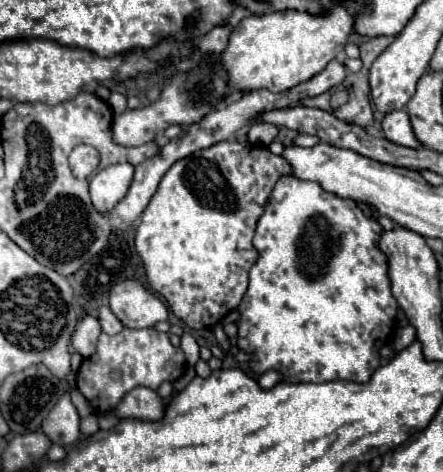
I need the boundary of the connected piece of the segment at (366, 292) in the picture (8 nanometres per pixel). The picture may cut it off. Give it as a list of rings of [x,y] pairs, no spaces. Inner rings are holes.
[[[294,175],[278,179],[256,225],[252,243],[258,251],[258,261],[250,269],[248,291],[238,305],[240,317],[236,321],[236,345],[244,353],[250,353],[250,369],[254,373],[260,375],[274,369],[282,373],[282,381],[286,383],[334,379],[366,383],[372,377],[372,373],[380,367],[378,351],[386,343],[398,313],[398,303],[390,291],[388,259],[378,247],[382,233],[384,229],[380,223],[370,221],[356,201],[334,197],[318,183],[302,181]],[[318,219],[324,219],[330,227],[330,237],[336,237],[336,243],[332,243],[326,251],[326,265],[322,257],[322,235],[314,237],[312,233],[318,227]]]

